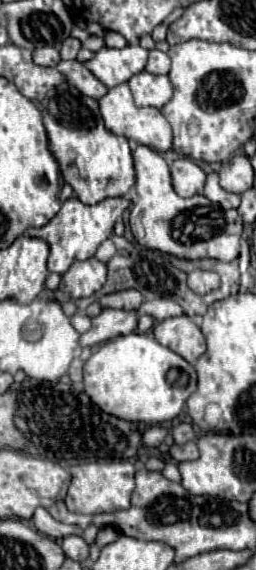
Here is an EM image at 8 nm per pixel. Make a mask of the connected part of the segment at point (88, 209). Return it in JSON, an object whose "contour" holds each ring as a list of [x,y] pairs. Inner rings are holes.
{"contour":[[[73,196],[63,202],[61,210],[57,212],[57,216],[53,220],[49,220],[43,228],[29,228],[27,234],[33,238],[41,238],[49,244],[51,252],[49,252],[47,268],[49,268],[49,272],[63,274],[69,270],[69,266],[75,260],[87,260],[87,258],[95,256],[95,250],[99,248],[99,244],[103,240],[107,240],[111,236],[117,218],[121,218],[121,214],[125,212],[127,206],[129,206],[129,202],[125,198],[105,198],[105,200],[89,206],[89,204],[83,204],[77,196]]]}

